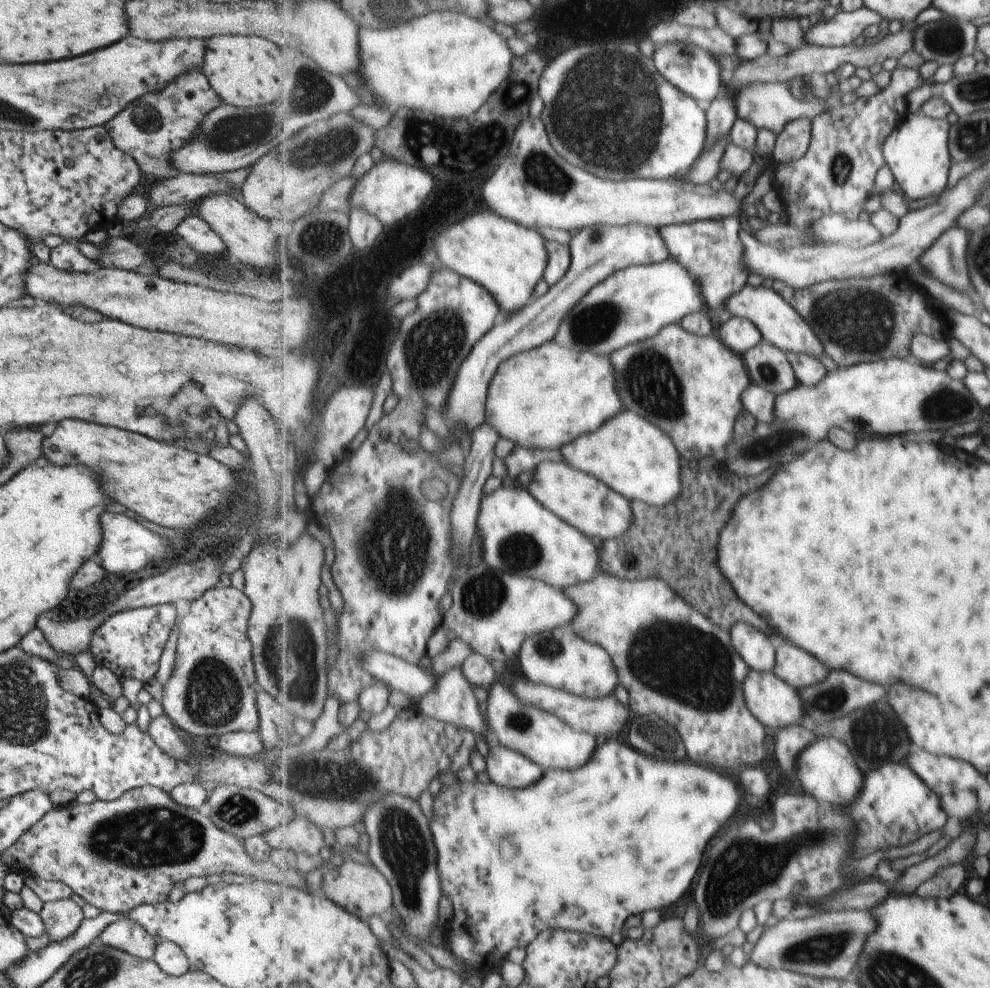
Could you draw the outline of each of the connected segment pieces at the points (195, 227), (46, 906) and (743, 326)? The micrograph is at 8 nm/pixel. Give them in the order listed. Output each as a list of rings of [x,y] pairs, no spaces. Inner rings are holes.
[[[194,214],[186,230],[181,230],[181,242],[201,254],[218,254],[224,249],[223,241],[201,218]]]
[[[57,899],[45,901],[39,912],[44,929],[47,930],[49,941],[59,942],[66,939],[78,928],[84,919],[79,907],[71,899]]]
[[[733,317],[718,330],[720,339],[739,355],[744,355],[749,349],[764,340],[761,331],[751,322],[751,319]]]

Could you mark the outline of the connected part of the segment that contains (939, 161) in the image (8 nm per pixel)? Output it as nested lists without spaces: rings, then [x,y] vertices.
[[[920,111],[908,113],[883,143],[882,151],[895,183],[914,205],[929,202],[942,194],[949,168],[947,145],[945,119],[934,119]]]

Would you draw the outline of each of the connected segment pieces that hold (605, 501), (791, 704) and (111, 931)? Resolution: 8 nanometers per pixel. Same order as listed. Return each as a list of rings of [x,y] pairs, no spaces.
[[[565,461],[540,462],[527,490],[551,512],[583,531],[588,537],[602,541],[621,537],[632,529],[633,502],[591,473],[579,471]]]
[[[753,669],[750,675],[746,676],[744,682],[744,696],[746,705],[751,713],[759,717],[767,728],[773,728],[776,732],[787,725],[799,723],[801,726],[809,727],[806,723],[806,714],[800,697],[799,688],[787,684],[782,678],[779,678],[773,671],[756,671]]]
[[[125,918],[107,925],[97,940],[142,959],[151,959],[155,948],[153,937],[142,926]]]

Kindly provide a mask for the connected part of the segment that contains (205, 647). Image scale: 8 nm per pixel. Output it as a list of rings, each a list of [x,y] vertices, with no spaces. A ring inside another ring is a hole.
[[[217,584],[191,601],[189,610],[179,620],[178,637],[171,676],[162,684],[161,708],[180,735],[207,742],[227,733],[255,732],[258,727],[256,690],[252,665],[252,646],[246,624],[250,600],[234,587]]]

